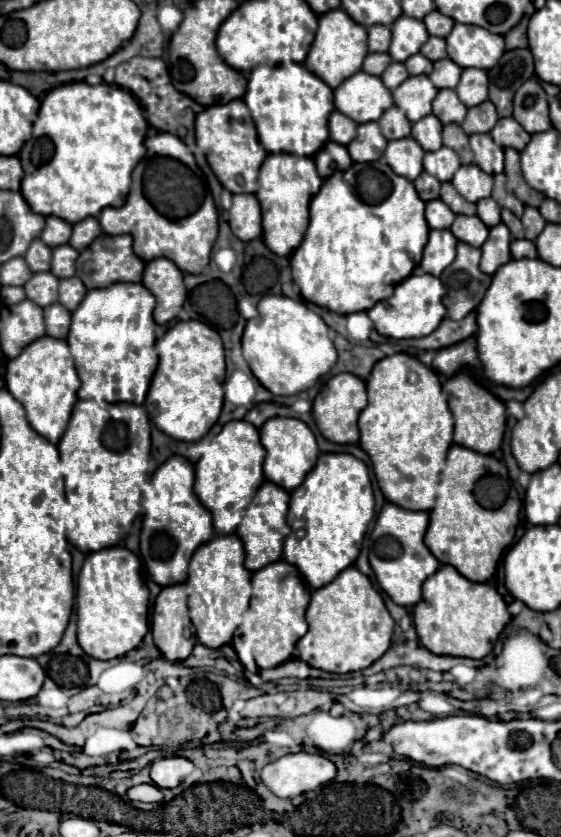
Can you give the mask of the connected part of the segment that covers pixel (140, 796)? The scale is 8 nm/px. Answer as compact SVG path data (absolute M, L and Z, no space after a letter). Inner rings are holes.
M138 784L128 790L130 800L140 800L140 802L162 802L164 792L156 784Z

